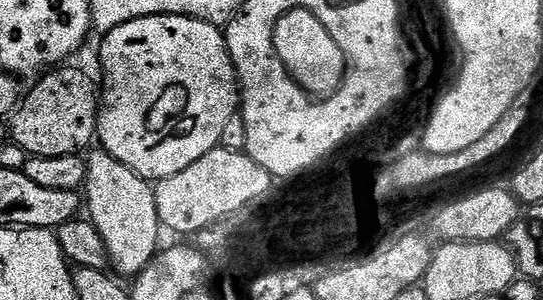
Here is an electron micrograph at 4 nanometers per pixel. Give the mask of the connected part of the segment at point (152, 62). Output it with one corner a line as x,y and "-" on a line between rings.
144,16
115,26
102,40
105,88
103,84
99,92
96,139
104,151
145,180
156,182
187,170
191,162
199,162
203,154
220,145
227,121
239,112
239,81
226,33
218,25
190,16

